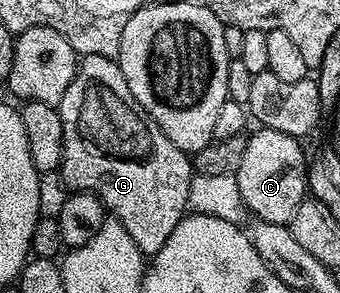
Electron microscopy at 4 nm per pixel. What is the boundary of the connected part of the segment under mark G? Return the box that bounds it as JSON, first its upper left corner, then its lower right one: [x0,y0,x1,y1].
[57,56,192,258]

